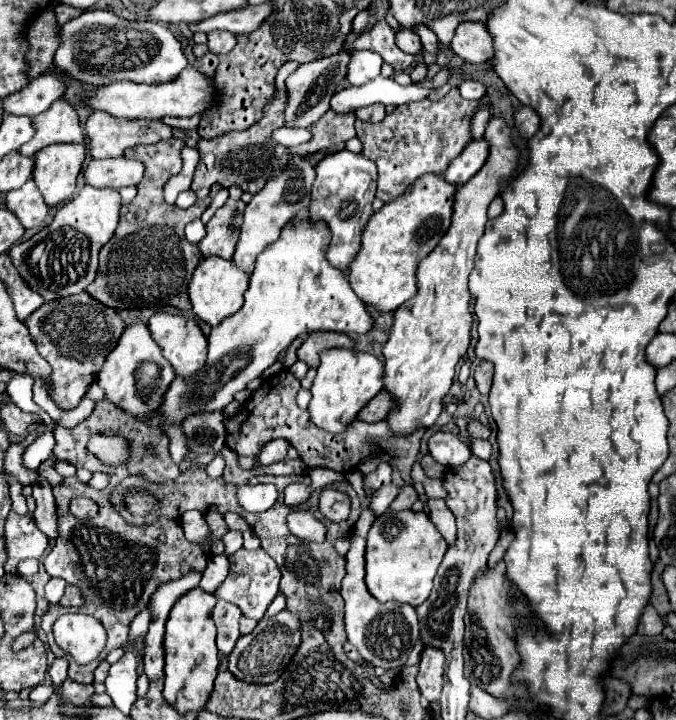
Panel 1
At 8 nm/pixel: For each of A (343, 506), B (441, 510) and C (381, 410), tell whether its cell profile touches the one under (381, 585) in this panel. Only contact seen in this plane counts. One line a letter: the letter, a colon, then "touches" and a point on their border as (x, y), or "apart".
A: apart
B: touches (437, 530)
C: apart

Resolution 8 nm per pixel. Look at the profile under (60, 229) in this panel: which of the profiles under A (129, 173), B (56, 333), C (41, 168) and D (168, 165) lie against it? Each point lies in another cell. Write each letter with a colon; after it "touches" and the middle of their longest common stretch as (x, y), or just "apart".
A: touches (101, 188)
B: touches (65, 297)
C: touches (72, 196)
D: touches (102, 246)

